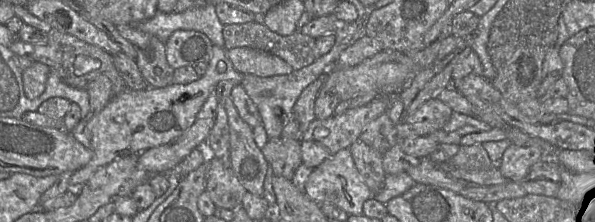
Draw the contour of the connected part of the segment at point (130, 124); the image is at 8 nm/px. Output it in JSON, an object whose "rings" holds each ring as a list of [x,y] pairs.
{"rings":[[[225,63],[226,70],[219,72],[217,66],[208,65],[203,76],[188,84],[169,84],[162,88],[147,87],[144,90],[128,90],[112,98],[91,121],[91,160],[73,172],[69,187],[78,189],[100,167],[119,157],[140,154],[150,148],[170,142],[183,134],[197,120],[197,114],[209,94],[223,80],[241,84],[243,75],[232,63]]]}

